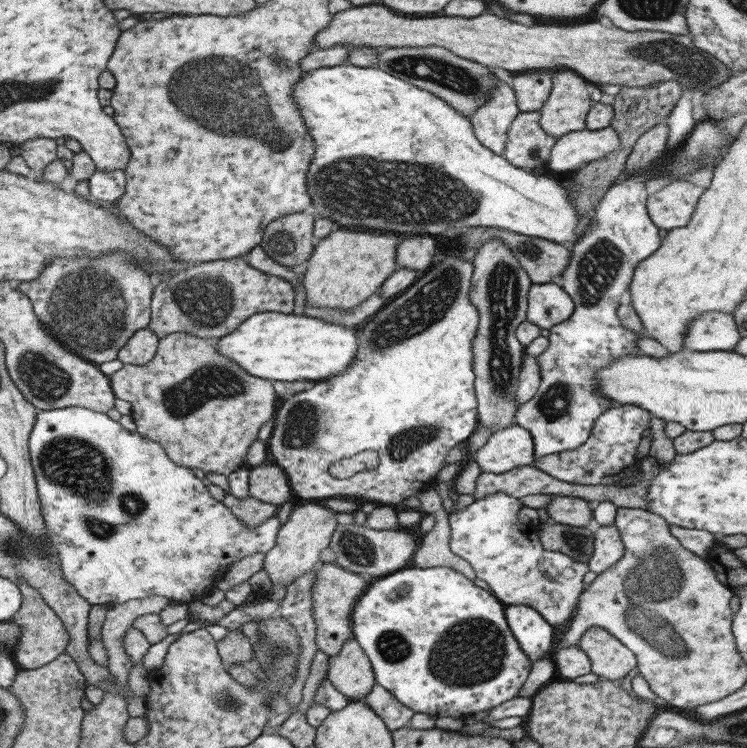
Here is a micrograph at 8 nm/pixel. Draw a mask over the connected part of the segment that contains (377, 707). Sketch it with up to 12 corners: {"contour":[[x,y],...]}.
{"contour":[[375,683],[363,702],[389,732],[407,727],[414,713]]}

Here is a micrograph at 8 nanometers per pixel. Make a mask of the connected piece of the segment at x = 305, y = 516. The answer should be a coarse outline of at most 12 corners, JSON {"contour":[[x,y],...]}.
{"contour":[[321,504],[295,507],[262,569],[287,586],[314,569],[336,527]]}

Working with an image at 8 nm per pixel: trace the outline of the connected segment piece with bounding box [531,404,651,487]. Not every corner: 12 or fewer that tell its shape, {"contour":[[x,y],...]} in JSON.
{"contour":[[615,404],[574,450],[534,457],[561,482],[627,487],[650,412]]}

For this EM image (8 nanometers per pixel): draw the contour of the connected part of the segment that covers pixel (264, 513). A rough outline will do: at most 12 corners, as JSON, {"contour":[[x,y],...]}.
{"contour":[[227,492],[222,503],[246,528],[276,515],[277,505]]}

